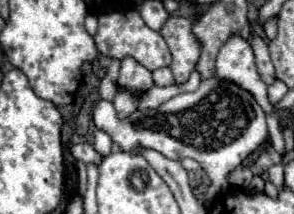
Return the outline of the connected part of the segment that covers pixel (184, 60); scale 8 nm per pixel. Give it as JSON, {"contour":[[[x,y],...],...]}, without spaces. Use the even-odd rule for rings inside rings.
{"contour":[[[169,16],[169,20],[161,28],[161,36],[167,40],[167,46],[171,48],[171,56],[173,56],[169,68],[173,72],[175,84],[187,82],[201,54],[201,42],[193,34],[193,24],[195,18]]]}

